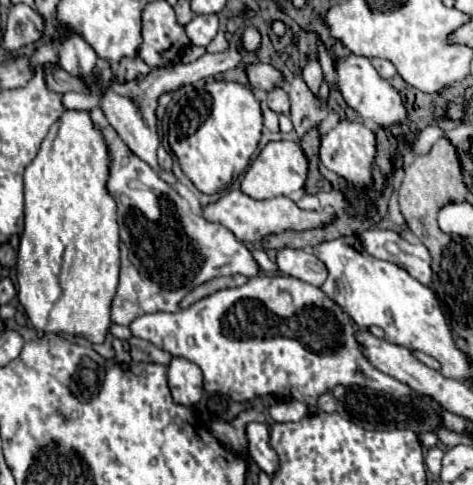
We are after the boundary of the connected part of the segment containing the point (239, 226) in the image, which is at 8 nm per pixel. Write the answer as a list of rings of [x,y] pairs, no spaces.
[[[238,188],[222,194],[216,202],[202,206],[202,216],[210,222],[226,226],[240,242],[262,242],[270,234],[280,234],[284,230],[306,230],[306,228],[320,228],[322,224],[330,222],[336,212],[332,208],[326,208],[322,212],[306,212],[300,210],[290,198],[276,196],[270,200],[254,200],[246,194],[242,194]]]

